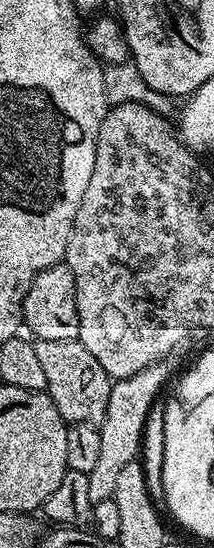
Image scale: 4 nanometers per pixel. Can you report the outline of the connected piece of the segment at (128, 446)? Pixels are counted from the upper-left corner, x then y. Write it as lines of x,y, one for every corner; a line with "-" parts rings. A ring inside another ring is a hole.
166,358
147,366
147,370
139,370
139,374
131,374
122,380
113,380
111,398
107,398
107,414
103,414
103,422
99,425
99,462
95,470
88,472
89,489
94,501
112,500
119,470
138,459
141,455
143,430
149,417
149,411
158,403
157,395
161,387
169,380
173,372
172,359

